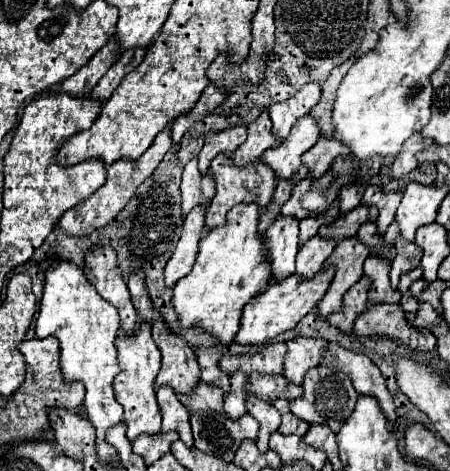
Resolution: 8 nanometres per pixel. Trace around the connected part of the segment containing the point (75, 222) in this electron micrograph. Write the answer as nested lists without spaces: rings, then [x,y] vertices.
[[[164,127],[164,131],[160,131],[160,135],[156,135],[156,143],[152,143],[152,147],[148,147],[148,151],[140,157],[140,159],[120,159],[112,165],[108,165],[108,179],[106,183],[88,199],[84,199],[82,203],[78,203],[76,207],[68,209],[62,219],[60,219],[60,229],[68,235],[90,235],[94,229],[104,227],[104,223],[112,221],[114,215],[124,209],[124,205],[130,201],[130,197],[136,193],[136,187],[148,179],[148,175],[152,175],[152,171],[158,167],[158,163],[162,161],[162,157],[170,151],[172,147],[172,137],[170,137],[170,127]]]

